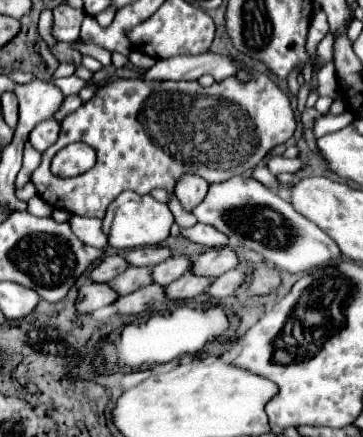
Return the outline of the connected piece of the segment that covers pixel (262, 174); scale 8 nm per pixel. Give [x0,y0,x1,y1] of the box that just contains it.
[253,166,279,190]

